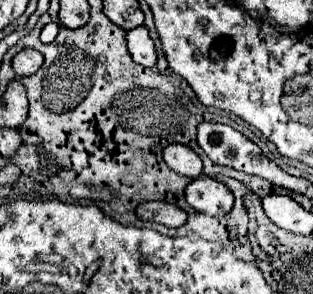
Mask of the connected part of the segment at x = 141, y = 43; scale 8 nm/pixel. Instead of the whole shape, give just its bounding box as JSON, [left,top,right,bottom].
[127,26,157,68]

